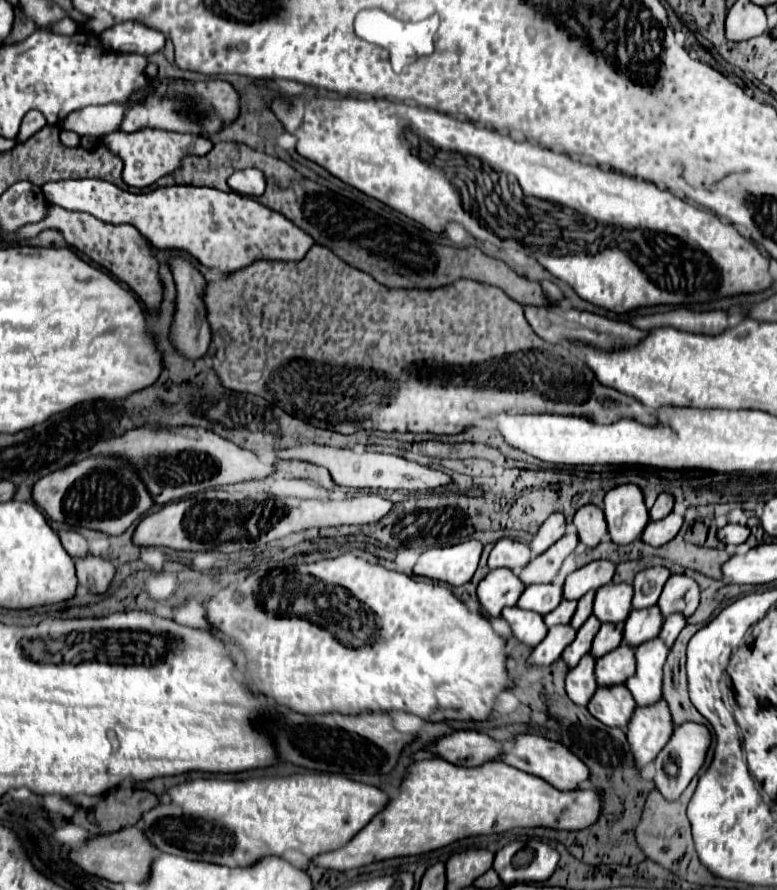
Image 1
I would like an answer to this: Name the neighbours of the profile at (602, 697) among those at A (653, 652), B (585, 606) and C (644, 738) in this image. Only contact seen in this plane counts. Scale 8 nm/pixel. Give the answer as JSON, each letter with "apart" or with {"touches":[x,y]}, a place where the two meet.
{"A":{"touches":[630,693]},"B":"apart","C":{"touches":[630,718]}}

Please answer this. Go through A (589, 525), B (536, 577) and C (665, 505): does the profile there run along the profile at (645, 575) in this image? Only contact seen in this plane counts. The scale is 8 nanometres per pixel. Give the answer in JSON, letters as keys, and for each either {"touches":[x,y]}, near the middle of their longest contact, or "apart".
{"A":"apart","B":"apart","C":"apart"}

